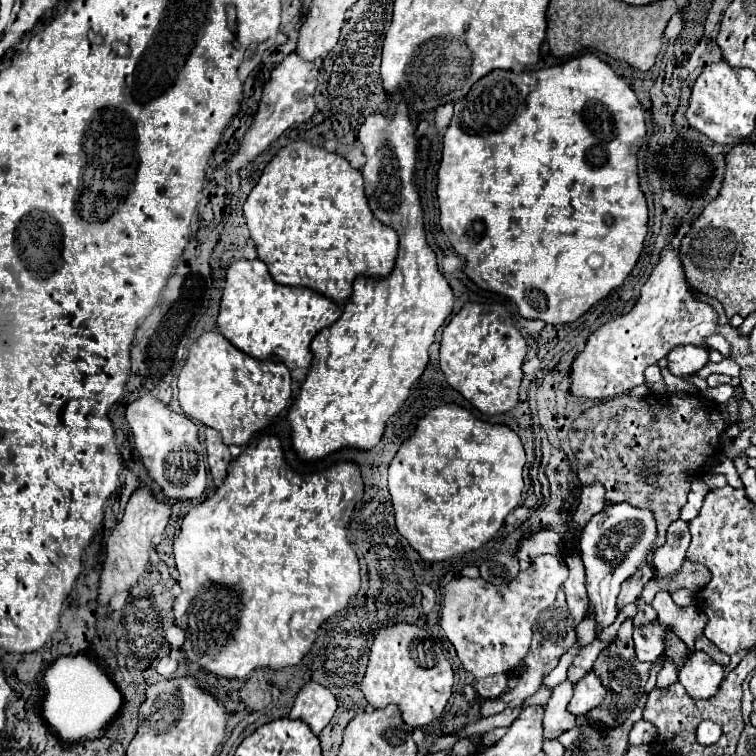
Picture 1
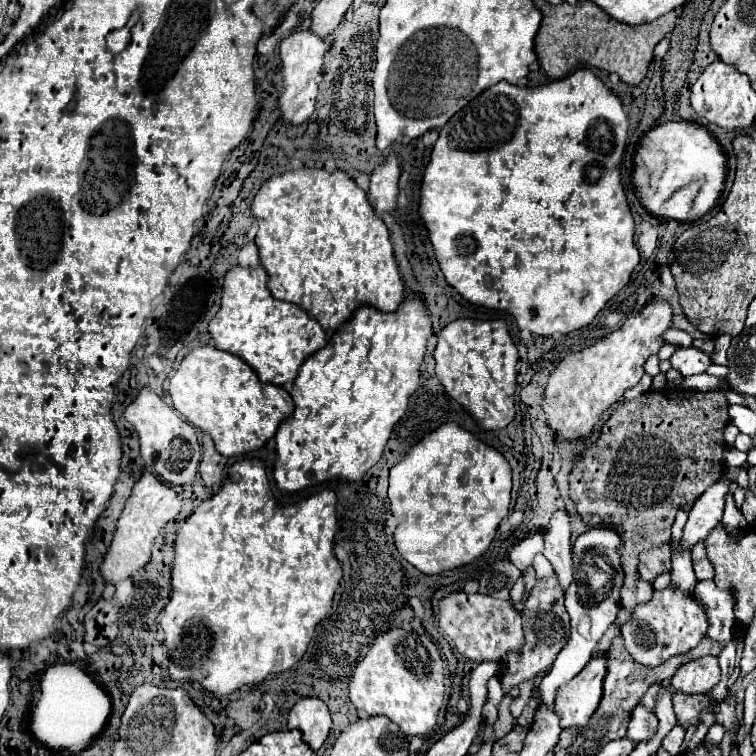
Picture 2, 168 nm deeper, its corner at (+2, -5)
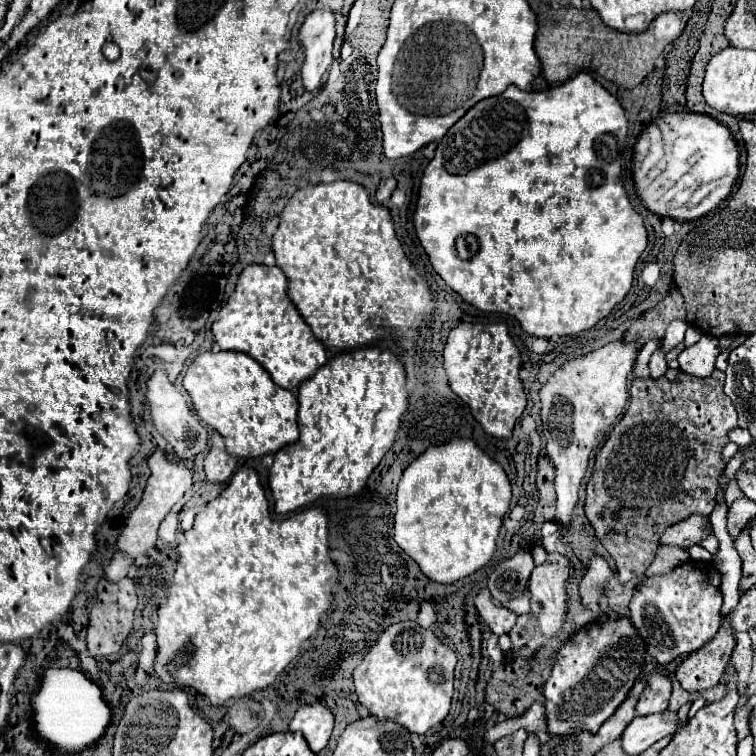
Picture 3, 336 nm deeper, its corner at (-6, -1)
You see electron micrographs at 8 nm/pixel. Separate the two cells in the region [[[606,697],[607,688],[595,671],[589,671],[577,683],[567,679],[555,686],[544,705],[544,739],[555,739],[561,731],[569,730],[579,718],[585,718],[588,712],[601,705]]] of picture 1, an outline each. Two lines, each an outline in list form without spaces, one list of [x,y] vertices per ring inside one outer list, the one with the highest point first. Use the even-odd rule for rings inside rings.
[[[589,671],[574,683],[574,693],[568,704],[568,710],[575,717],[585,718],[586,714],[601,705],[606,697],[607,688],[596,676],[595,671]]]
[[[568,679],[553,689],[552,695],[545,704],[543,716],[544,739],[555,739],[561,731],[569,730],[578,722],[568,710],[568,704],[574,693],[574,683]]]

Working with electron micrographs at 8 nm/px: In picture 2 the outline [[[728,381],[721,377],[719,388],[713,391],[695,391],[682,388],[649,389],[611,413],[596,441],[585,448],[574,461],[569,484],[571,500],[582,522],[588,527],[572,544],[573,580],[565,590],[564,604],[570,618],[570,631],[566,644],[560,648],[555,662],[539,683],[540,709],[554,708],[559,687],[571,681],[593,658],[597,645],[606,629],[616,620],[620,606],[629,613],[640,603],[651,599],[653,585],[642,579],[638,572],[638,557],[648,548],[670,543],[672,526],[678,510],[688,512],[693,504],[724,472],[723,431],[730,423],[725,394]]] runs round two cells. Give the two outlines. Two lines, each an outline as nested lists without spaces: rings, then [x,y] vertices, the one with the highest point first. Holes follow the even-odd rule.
[[[721,377],[719,388],[713,391],[695,391],[682,388],[649,389],[649,391],[630,400],[611,413],[596,441],[585,448],[574,461],[569,484],[571,500],[582,522],[588,527],[604,527],[614,530],[620,536],[618,549],[620,567],[624,571],[623,584],[619,589],[620,606],[629,613],[640,603],[651,599],[653,585],[642,579],[638,572],[638,557],[648,548],[670,543],[672,526],[678,510],[688,512],[693,504],[715,480],[724,472],[723,451],[725,437],[723,431],[730,423],[725,394],[728,381]]]
[[[604,527],[588,528],[572,544],[573,580],[565,590],[564,604],[570,618],[570,631],[566,644],[560,648],[555,662],[539,683],[540,709],[554,708],[555,694],[559,687],[571,681],[593,658],[597,645],[606,629],[616,620],[620,608],[619,589],[624,571],[620,567],[620,536]]]

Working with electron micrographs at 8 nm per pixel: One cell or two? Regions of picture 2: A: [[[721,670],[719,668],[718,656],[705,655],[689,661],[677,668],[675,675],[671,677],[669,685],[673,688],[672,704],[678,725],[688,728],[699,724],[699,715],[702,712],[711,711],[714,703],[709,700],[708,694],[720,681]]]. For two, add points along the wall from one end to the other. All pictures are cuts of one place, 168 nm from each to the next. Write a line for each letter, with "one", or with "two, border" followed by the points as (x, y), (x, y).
A: two, border (673, 691), (686, 694), (704, 693), (706, 695)

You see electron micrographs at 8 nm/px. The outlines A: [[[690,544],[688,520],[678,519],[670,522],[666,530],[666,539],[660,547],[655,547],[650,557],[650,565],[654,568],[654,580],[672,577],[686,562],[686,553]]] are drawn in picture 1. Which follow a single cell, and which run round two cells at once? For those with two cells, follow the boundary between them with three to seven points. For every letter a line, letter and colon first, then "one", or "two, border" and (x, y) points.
A: one

